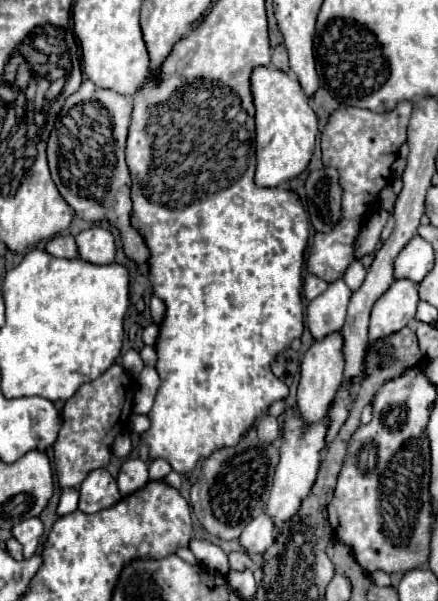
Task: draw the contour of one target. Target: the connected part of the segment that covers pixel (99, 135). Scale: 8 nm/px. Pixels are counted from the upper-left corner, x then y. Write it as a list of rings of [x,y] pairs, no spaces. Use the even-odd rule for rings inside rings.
[[[85,79],[81,83],[81,87],[69,95],[57,115],[55,127],[49,135],[47,141],[47,157],[49,157],[49,169],[51,169],[51,177],[59,189],[59,193],[63,195],[63,199],[73,207],[75,215],[79,215],[85,221],[95,223],[97,219],[107,219],[109,225],[117,227],[121,231],[121,243],[123,243],[123,251],[125,255],[135,261],[139,267],[149,269],[149,259],[151,253],[145,245],[143,235],[131,225],[131,175],[125,163],[125,141],[127,141],[127,131],[129,131],[129,123],[131,123],[131,111],[133,111],[133,103],[127,97],[121,97],[119,93],[111,91],[111,89],[99,89],[93,81]]]

